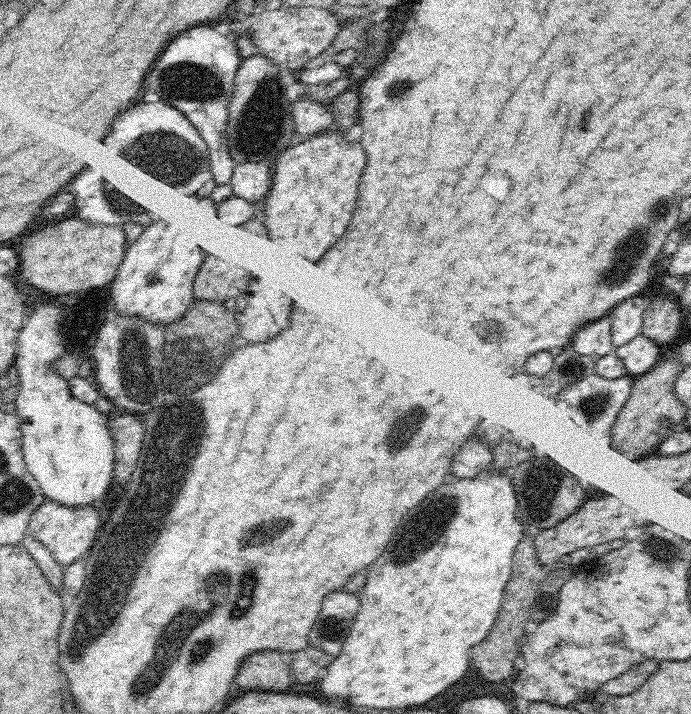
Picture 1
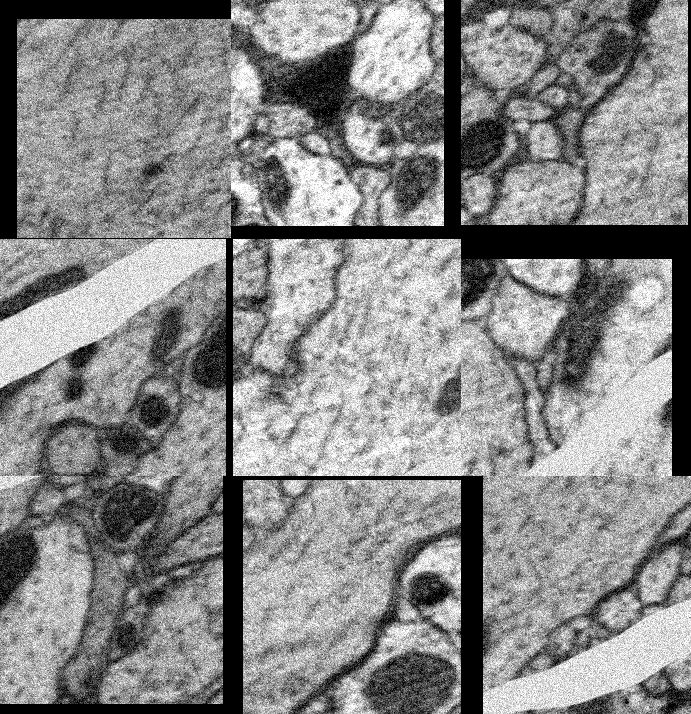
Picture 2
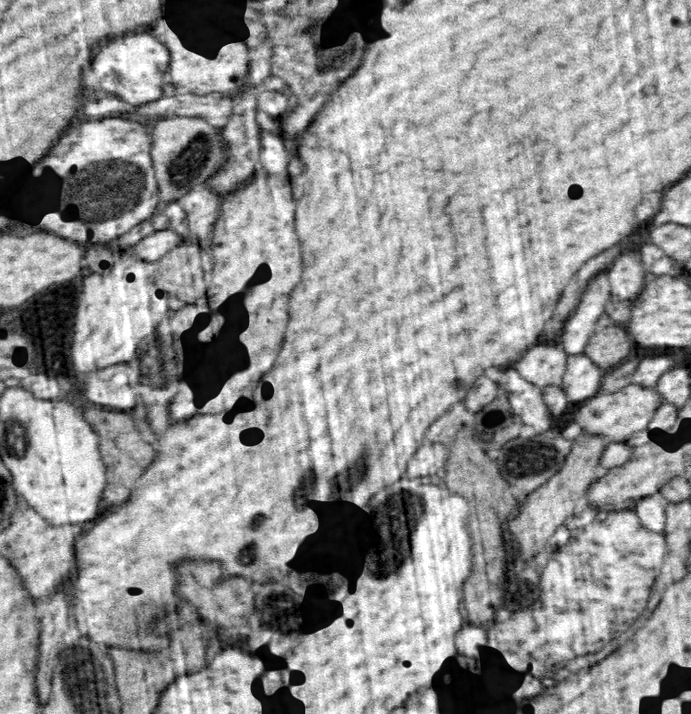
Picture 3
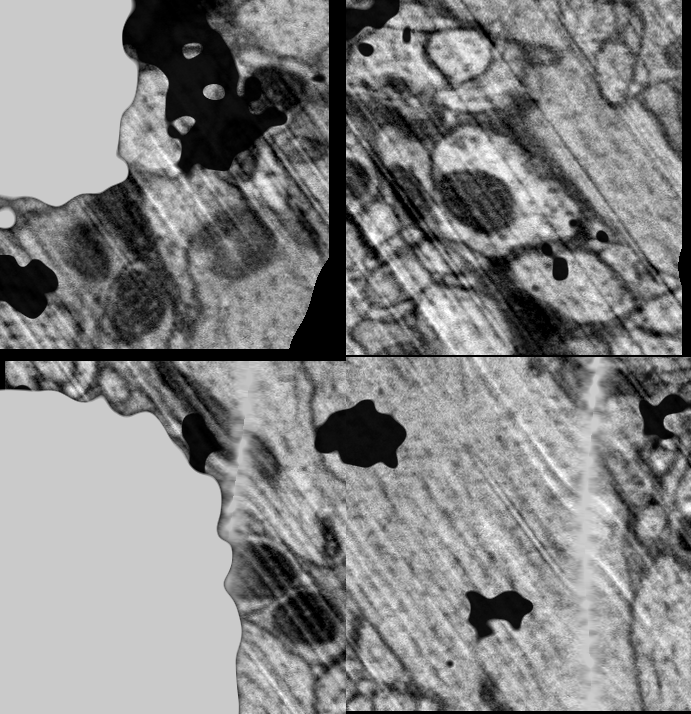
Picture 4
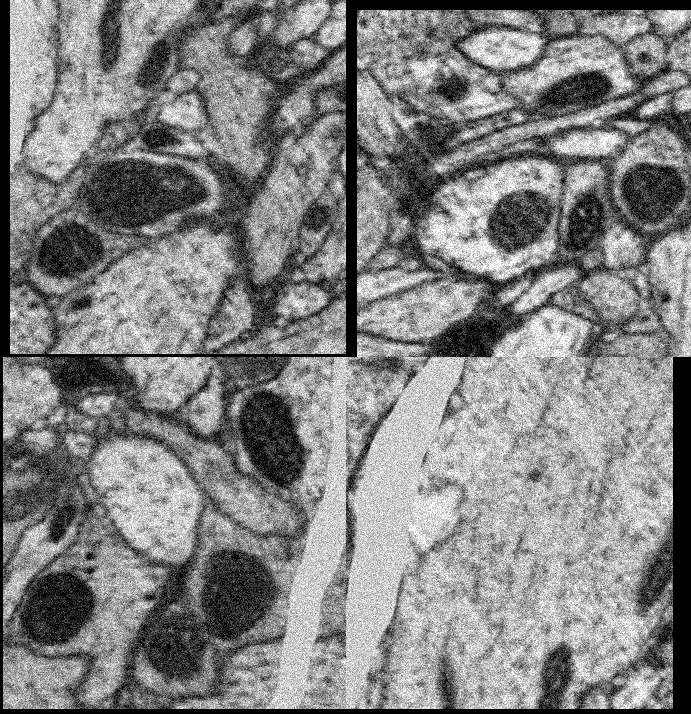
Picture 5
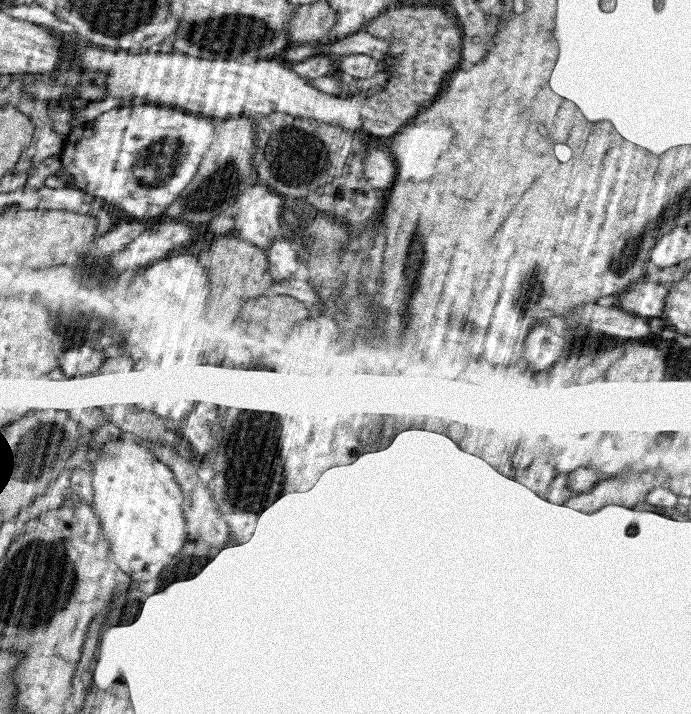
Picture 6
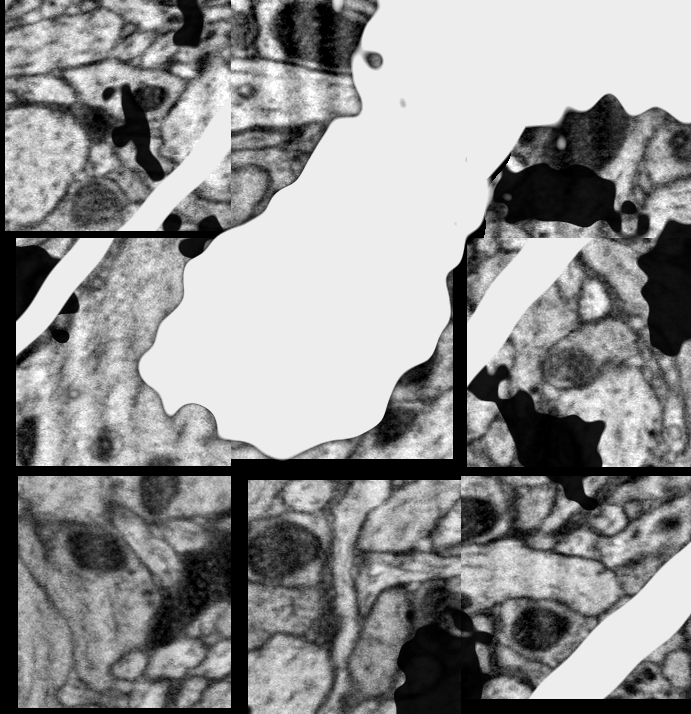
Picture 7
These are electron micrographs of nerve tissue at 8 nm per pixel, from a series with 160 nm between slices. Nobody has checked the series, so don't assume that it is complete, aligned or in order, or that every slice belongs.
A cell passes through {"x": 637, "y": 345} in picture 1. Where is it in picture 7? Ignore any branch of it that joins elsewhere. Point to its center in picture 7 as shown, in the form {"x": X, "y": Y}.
{"x": 224, "y": 660}

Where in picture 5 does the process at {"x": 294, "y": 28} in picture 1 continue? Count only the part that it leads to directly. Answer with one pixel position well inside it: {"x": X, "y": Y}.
{"x": 580, "y": 71}

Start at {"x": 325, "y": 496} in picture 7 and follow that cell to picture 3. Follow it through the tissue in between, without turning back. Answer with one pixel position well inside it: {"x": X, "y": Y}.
{"x": 430, "y": 459}

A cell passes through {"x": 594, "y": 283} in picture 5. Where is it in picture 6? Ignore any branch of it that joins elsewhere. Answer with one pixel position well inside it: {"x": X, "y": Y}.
{"x": 238, "y": 270}

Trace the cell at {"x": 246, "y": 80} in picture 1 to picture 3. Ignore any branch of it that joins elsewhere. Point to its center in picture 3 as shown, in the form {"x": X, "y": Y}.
{"x": 187, "y": 150}

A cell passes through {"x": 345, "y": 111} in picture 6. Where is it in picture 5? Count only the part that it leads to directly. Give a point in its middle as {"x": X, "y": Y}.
{"x": 588, "y": 144}

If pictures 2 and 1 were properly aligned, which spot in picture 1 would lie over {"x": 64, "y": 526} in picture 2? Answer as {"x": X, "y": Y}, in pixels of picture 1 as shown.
{"x": 484, "y": 499}

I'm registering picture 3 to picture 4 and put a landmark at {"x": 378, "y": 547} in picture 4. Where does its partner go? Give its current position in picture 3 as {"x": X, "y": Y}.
{"x": 559, "y": 218}

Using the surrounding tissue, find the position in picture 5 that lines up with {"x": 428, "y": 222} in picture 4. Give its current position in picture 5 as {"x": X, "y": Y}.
{"x": 573, "y": 228}

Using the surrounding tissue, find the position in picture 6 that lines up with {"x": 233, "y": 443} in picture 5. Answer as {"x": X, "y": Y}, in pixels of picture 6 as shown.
{"x": 215, "y": 442}

